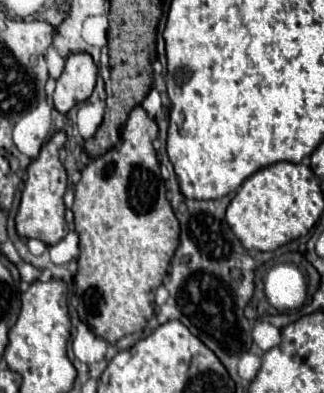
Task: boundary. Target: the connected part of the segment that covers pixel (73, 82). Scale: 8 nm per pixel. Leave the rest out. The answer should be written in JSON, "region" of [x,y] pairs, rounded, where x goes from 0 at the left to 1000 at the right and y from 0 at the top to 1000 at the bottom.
{"region":[[[219,137],[194,188],[176,198],[164,260],[170,280],[207,290],[231,265],[262,260],[293,224],[299,168],[275,137]]]}

